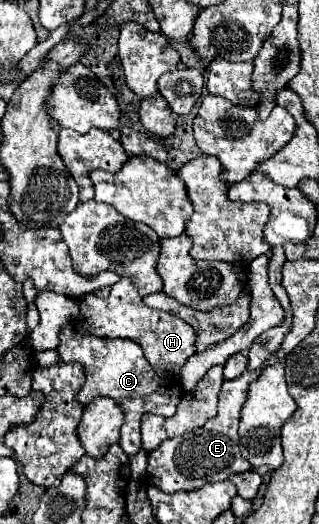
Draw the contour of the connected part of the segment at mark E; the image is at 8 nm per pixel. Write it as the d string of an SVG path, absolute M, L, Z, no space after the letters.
M244 372L240 378L232 380L232 382L224 382L222 390L218 394L218 414L206 422L206 426L186 434L186 436L176 436L170 440L164 440L154 452L148 454L148 474L146 478L150 480L150 484L146 486L156 486L166 494L174 494L180 490L198 490L208 482L224 482L228 480L228 476L238 474L238 472L246 472L250 470L250 464L240 456L240 448L238 448L238 418L240 418L240 408L246 402L246 392L248 392L248 384L254 382L260 376L258 372Z

